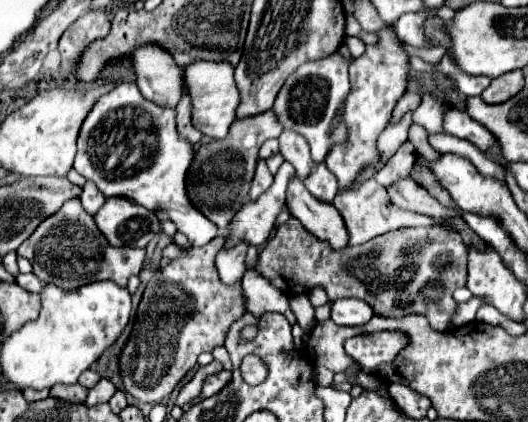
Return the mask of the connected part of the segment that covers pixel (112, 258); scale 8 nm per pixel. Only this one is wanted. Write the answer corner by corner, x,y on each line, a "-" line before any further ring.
78,198
68,200
54,216
48,216
36,232
22,242
18,256
24,256
32,262
34,274
42,284
56,284
64,290
78,288
80,284
90,284
98,280
114,280
120,286
126,286
132,274
140,274
146,252
138,248
114,248
94,226
94,218
84,212

